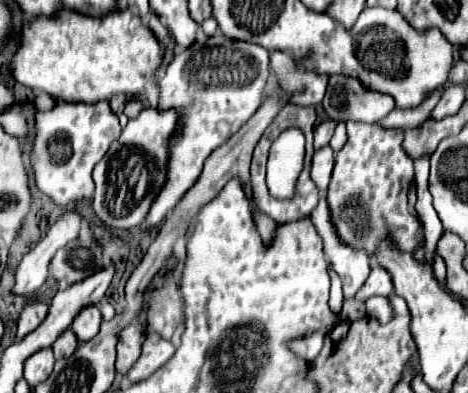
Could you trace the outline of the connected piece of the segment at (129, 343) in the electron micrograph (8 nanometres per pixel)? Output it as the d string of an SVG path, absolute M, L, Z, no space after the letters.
M137 321L127 325L119 335L117 345L117 371L121 375L127 375L129 369L135 365L135 361L141 355L141 345L145 341L145 327Z

